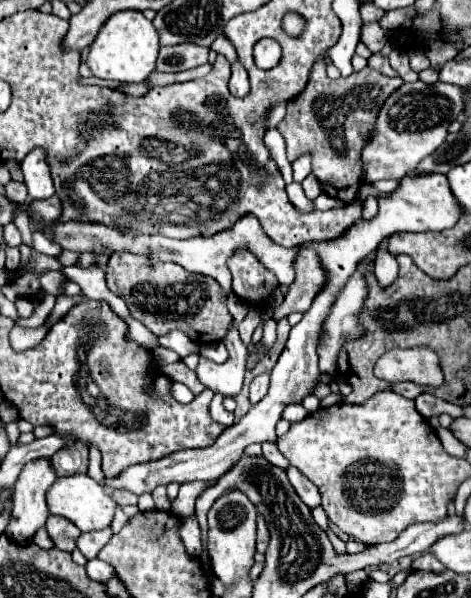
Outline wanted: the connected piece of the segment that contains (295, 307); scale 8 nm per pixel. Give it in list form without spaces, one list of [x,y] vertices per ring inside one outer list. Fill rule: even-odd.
[[[303,250],[295,260],[295,272],[297,278],[289,286],[289,294],[286,294],[282,302],[282,308],[274,308],[272,318],[279,320],[293,314],[293,312],[307,312],[311,308],[313,298],[319,294],[319,290],[327,282],[327,274],[323,270],[323,264],[317,256],[317,252]]]

